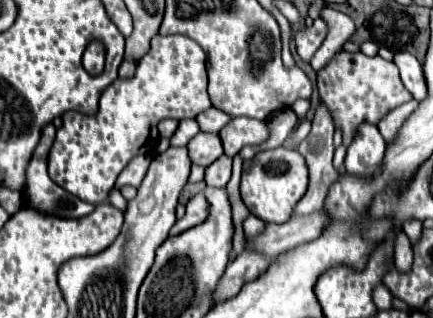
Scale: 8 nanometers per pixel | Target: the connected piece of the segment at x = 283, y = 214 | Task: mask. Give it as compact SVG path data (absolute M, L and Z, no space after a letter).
M278 147L262 151L244 165L240 183L242 201L250 209L250 213L260 217L264 223L288 221L296 203L304 197L306 189L308 189L308 165L296 149Z

